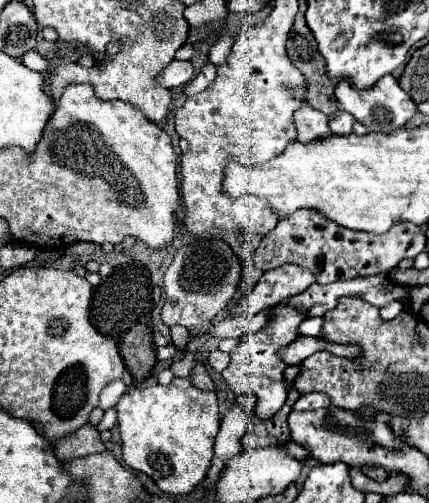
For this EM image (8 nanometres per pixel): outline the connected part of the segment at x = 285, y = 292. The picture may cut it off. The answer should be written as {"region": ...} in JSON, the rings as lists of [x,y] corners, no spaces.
{"region":[[[284,264],[282,268],[264,272],[254,290],[244,298],[244,302],[240,302],[238,314],[248,316],[276,306],[282,300],[306,292],[314,282],[314,274],[306,272],[306,268],[298,268],[296,264]]]}

